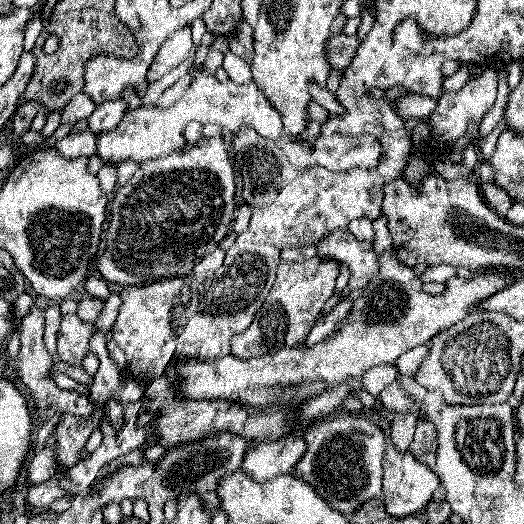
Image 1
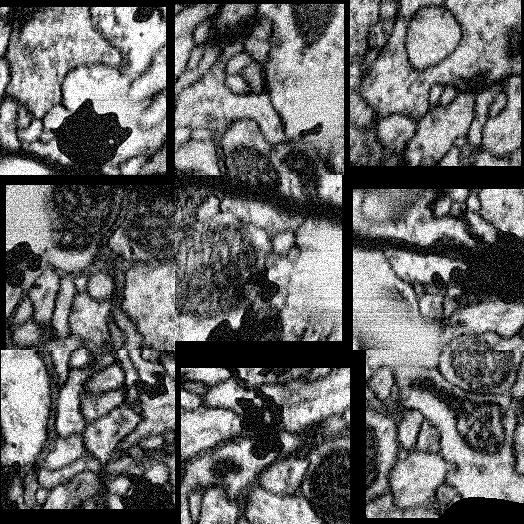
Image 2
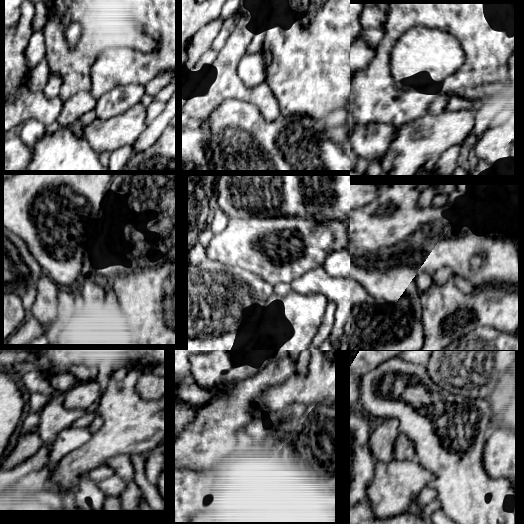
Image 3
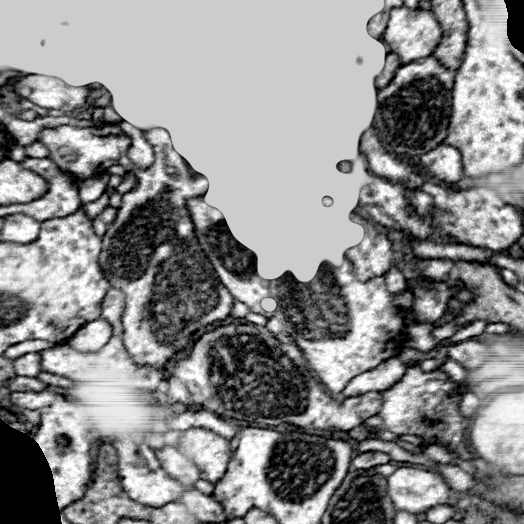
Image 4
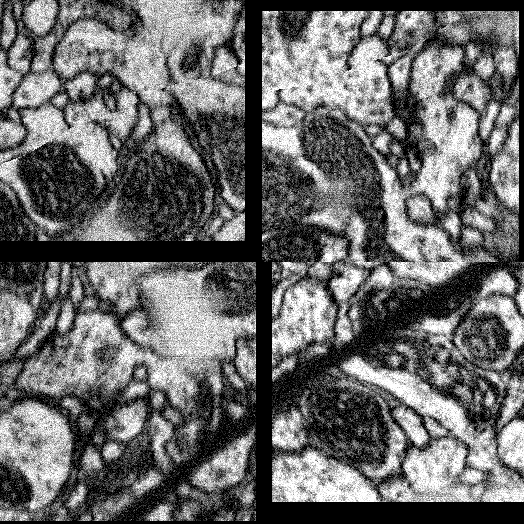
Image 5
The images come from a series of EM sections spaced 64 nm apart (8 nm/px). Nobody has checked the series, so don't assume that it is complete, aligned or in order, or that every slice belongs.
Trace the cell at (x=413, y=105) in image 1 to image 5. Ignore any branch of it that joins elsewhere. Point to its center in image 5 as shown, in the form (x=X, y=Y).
(x=398, y=127)

